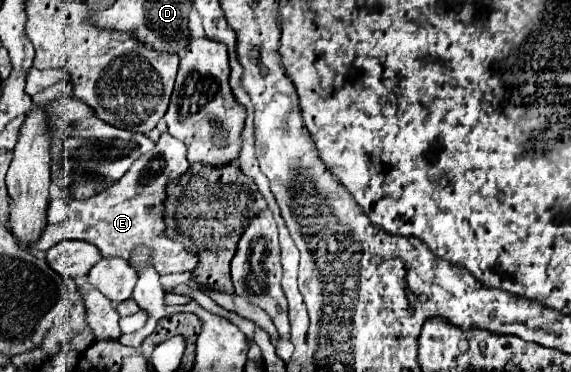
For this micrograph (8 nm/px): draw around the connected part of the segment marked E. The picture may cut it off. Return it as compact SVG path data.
M167 132L161 134L159 142L155 144L155 148L147 154L143 154L141 158L135 160L135 164L125 172L125 176L121 180L117 180L115 184L111 184L109 188L105 188L101 194L93 196L93 198L87 198L87 200L77 200L73 198L69 202L69 216L65 222L61 224L55 224L55 226L47 226L39 238L39 242L31 248L31 252L47 252L51 246L55 246L57 242L63 242L63 240L83 240L83 242L91 242L93 246L99 248L99 252L105 256L105 258L123 258L125 262L129 262L131 266L135 266L131 262L131 254L137 246L147 246L151 250L151 264L153 268L163 276L163 274L173 274L173 272L191 272L199 258L195 254L189 254L181 242L177 240L171 240L167 236L167 226L165 226L165 198L167 198L167 186L171 180L183 176L189 168L187 164L187 158L185 158L187 150L185 150L185 144L175 140L173 136L167 136Z

